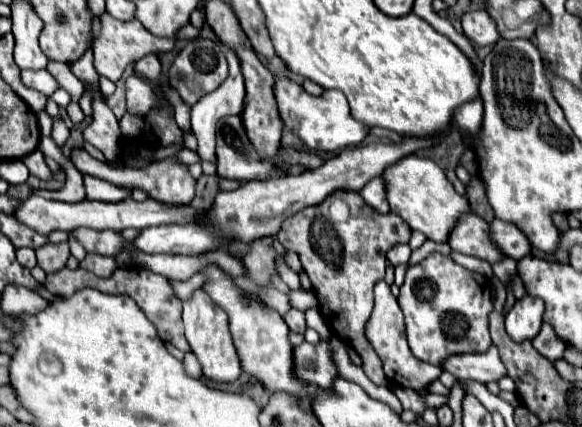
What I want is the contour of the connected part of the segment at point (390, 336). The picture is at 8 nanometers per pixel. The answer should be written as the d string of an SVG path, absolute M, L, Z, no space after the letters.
M380 281L374 287L374 297L376 297L376 305L374 305L374 311L372 311L372 315L366 323L366 339L370 341L370 345L374 347L378 357L382 359L386 377L390 377L400 387L410 387L414 391L426 391L428 385L440 377L442 367L440 365L430 365L430 363L414 357L414 353L408 347L408 339L406 339L404 315L398 307L398 301L390 293L390 287L384 281Z

